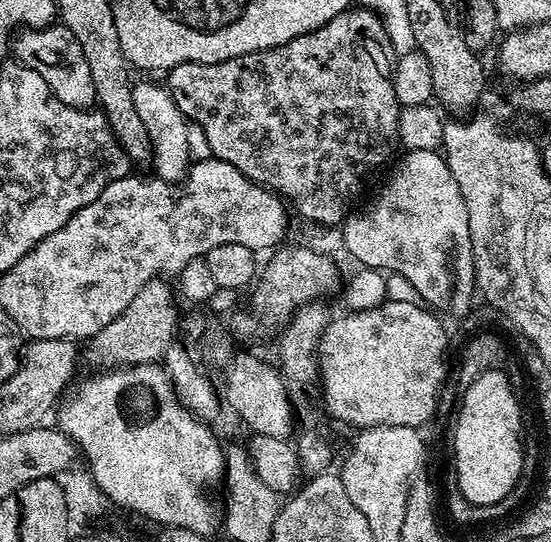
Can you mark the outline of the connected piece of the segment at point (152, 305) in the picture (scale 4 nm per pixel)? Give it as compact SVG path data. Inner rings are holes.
M157 278L142 286L138 294L134 294L134 302L110 322L92 339L87 341L88 360L96 370L113 368L130 368L134 364L154 364L163 361L164 352L177 337L176 334L176 300L171 283ZM172 292L173 296L172 297Z

